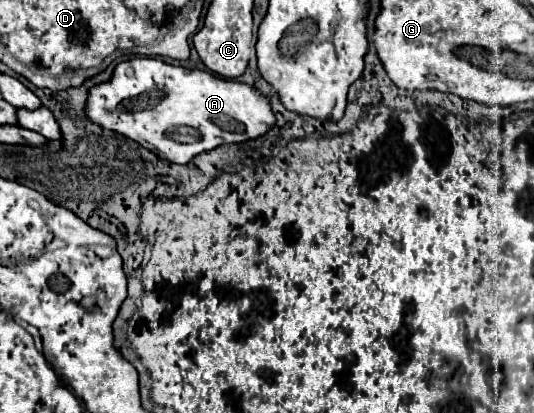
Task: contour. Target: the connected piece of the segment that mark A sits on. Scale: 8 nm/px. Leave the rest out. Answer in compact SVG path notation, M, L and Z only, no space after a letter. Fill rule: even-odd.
M133 58L125 60L115 68L115 74L109 82L95 86L89 92L87 116L103 128L111 128L143 148L155 152L163 160L175 164L187 164L197 154L209 152L223 144L243 144L265 136L277 122L269 98L259 94L253 86L243 82L225 80L205 70L189 70L183 66L171 66L159 58Z

